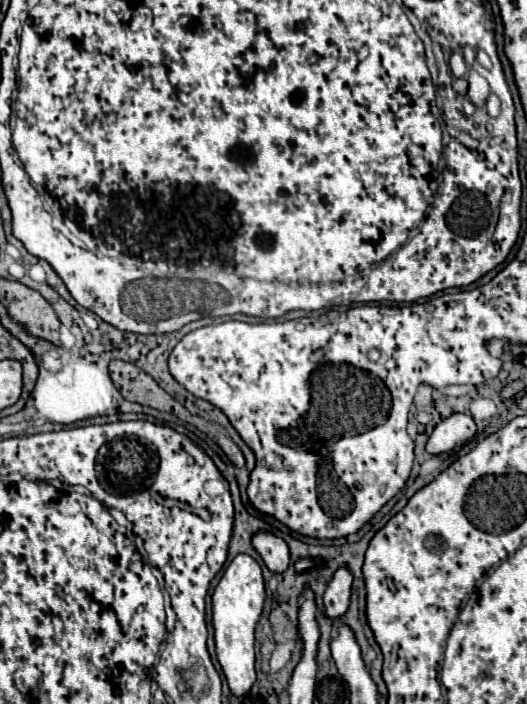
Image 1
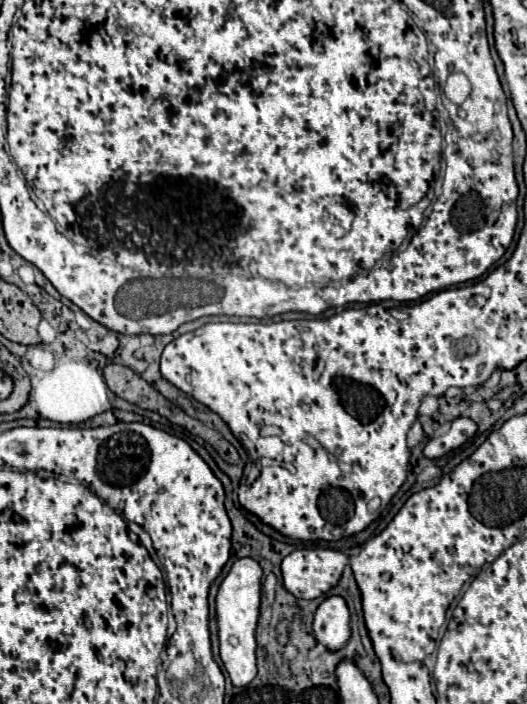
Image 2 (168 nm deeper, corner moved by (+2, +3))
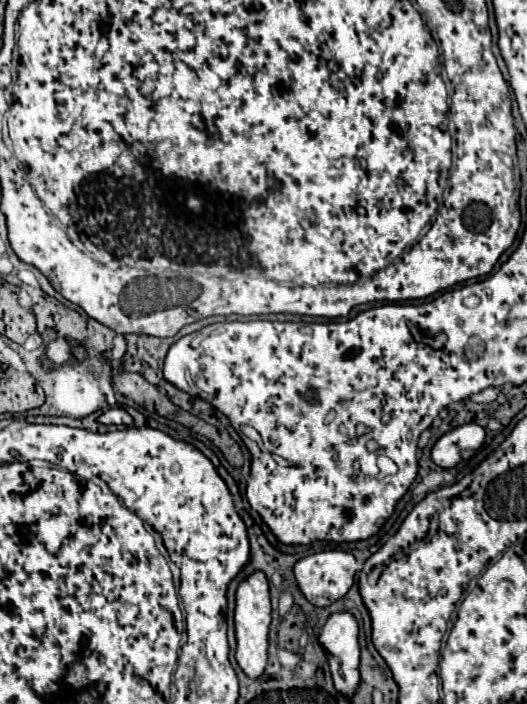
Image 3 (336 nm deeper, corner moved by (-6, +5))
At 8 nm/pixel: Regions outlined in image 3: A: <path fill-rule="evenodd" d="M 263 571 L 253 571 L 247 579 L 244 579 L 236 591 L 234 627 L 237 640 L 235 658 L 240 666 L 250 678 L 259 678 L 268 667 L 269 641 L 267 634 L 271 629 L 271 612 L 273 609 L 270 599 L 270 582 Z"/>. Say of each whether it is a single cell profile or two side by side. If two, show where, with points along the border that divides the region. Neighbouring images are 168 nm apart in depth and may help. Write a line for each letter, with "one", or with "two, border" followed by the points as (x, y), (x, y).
A: one

